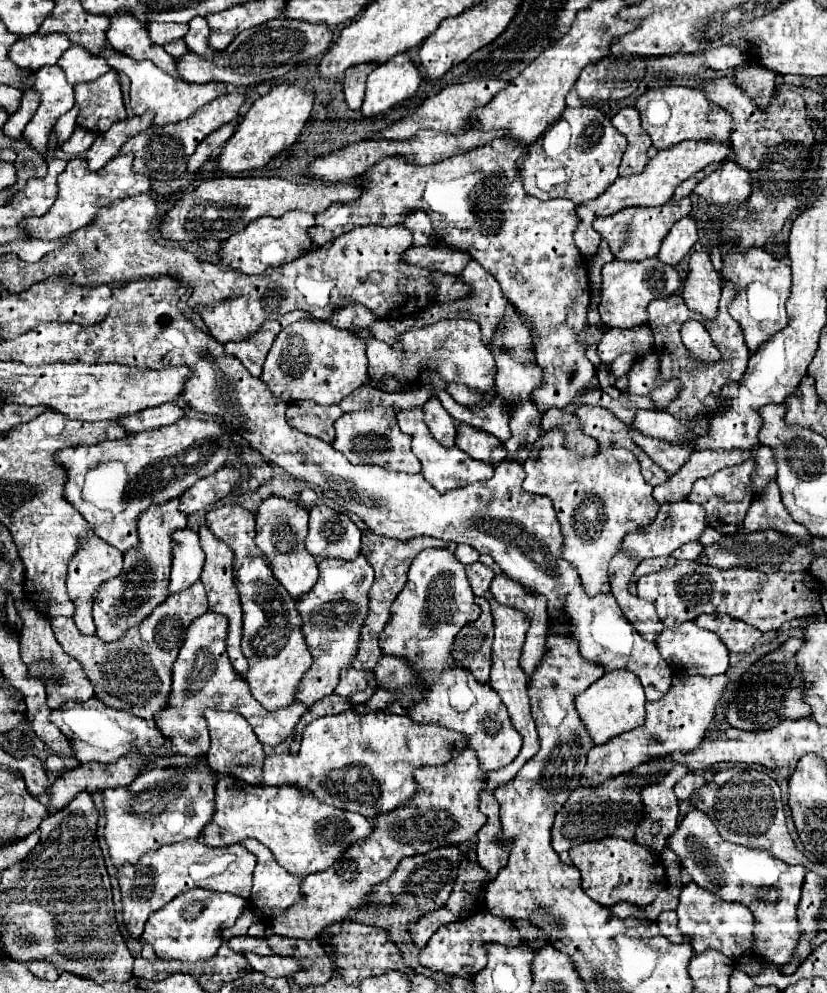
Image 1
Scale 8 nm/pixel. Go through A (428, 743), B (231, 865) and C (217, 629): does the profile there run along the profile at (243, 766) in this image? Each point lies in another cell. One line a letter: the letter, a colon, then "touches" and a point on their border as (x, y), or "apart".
A: touches (261, 770)
B: apart
C: touches (229, 711)

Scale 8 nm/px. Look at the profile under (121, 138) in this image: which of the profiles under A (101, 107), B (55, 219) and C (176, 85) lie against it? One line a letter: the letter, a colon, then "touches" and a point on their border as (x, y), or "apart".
A: touches (110, 125)
B: touches (101, 168)
C: touches (145, 112)

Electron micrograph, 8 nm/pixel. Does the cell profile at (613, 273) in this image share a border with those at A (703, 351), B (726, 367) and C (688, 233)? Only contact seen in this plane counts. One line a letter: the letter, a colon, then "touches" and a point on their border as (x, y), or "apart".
A: apart
B: touches (655, 300)
C: touches (664, 262)

